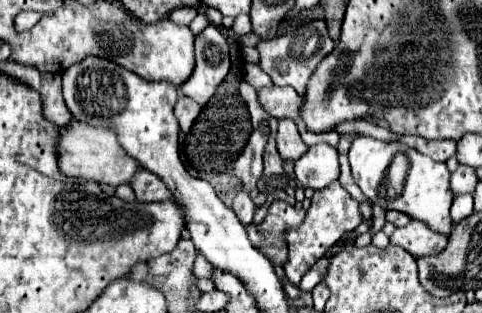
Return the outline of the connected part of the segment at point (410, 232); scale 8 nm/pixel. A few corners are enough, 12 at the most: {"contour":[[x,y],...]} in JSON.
{"contour":[[411,220],[391,234],[391,244],[415,258],[443,252],[447,236]]}

